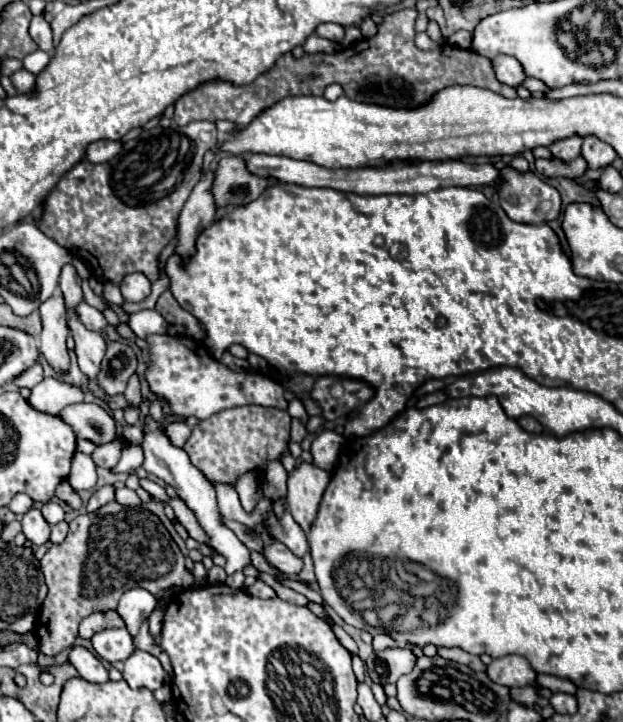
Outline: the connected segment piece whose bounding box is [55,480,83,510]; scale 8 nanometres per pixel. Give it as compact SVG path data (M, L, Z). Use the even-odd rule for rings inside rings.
M63 480L59 486L57 486L55 490L55 496L60 500L65 501L73 510L77 510L77 508L81 508L81 498L75 492L75 490L70 486L67 480Z

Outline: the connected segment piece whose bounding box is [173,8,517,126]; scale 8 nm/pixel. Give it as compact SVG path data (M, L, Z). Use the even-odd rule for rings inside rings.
M405 8L399 10L395 14L383 16L383 24L379 26L377 34L371 40L363 40L347 50L341 50L337 54L305 54L303 58L295 60L291 58L291 54L285 54L281 58L281 62L277 62L277 66L259 76L255 82L251 82L249 86L233 86L229 82L207 82L191 92L187 92L185 96L181 96L177 100L177 116L173 114L173 120L177 118L179 126L185 126L193 120L231 120L239 126L249 124L251 120L255 120L263 110L271 108L273 104L281 102L283 98L289 96L323 96L323 90L329 84L339 84L345 90L345 96L357 102L367 102L367 104L383 104L383 106L393 106L393 108L413 108L413 106L421 106L425 104L433 92L445 88L445 86L453 86L453 84L471 84L471 86L479 86L479 88L487 88L493 90L505 98L515 98L517 92L511 86L505 86L501 82L497 82L493 68L491 68L491 60L473 52L473 50L459 50L453 46L437 46L431 52L423 52L415 46L415 20L417 20L417 10L413 8Z

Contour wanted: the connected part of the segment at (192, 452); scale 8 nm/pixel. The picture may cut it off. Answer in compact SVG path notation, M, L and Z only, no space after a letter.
M239 406L213 414L193 428L183 450L191 464L213 484L235 486L237 478L247 472L265 472L269 462L279 462L283 454L289 454L291 416L279 408L265 406Z

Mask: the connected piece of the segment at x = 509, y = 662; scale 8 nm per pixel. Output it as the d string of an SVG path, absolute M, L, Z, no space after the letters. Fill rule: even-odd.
M503 656L503 658L495 658L487 666L487 676L495 684L511 688L511 686L533 684L535 670L529 666L529 672L527 672L527 660L521 656Z

